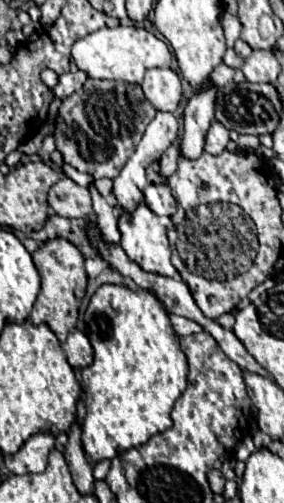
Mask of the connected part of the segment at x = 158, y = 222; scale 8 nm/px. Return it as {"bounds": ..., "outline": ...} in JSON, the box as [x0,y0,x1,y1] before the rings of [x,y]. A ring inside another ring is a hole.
{"bounds":[118,205,176,277],"outline":[[[140,205],[140,207],[136,207],[136,211],[130,217],[126,217],[126,215],[120,217],[120,221],[118,221],[118,227],[122,233],[120,245],[126,251],[128,259],[132,259],[140,269],[144,269],[148,273],[158,273],[164,277],[174,277],[176,269],[170,263],[172,247],[170,247],[168,237],[166,237],[166,223],[168,223],[168,219],[158,217],[146,205]]]}

